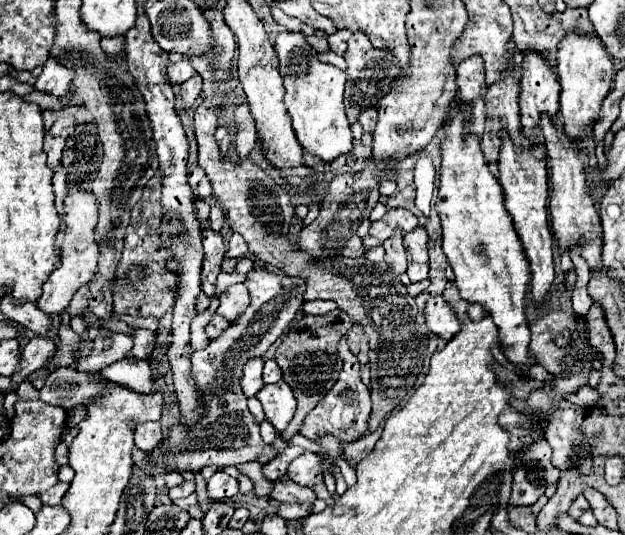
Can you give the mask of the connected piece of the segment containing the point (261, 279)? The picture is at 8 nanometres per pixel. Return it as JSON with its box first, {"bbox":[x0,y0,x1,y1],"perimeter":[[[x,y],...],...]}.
{"bbox":[150,266,304,470],"perimeter":[[[254,266],[248,272],[246,286],[250,290],[250,306],[246,308],[244,316],[230,324],[230,328],[216,340],[208,344],[208,348],[194,352],[194,368],[192,374],[200,386],[204,396],[202,404],[206,408],[204,416],[194,428],[186,428],[182,424],[172,426],[172,434],[168,440],[160,442],[154,452],[150,452],[154,462],[162,462],[164,468],[180,468],[200,470],[204,466],[216,464],[218,468],[236,466],[242,462],[260,462],[268,464],[280,452],[274,450],[270,444],[264,444],[260,438],[260,428],[254,422],[254,416],[246,408],[246,396],[240,392],[240,372],[248,358],[262,356],[284,332],[284,328],[292,322],[298,308],[302,306],[304,298],[304,282],[284,276],[284,272],[276,274],[268,268]]]}

